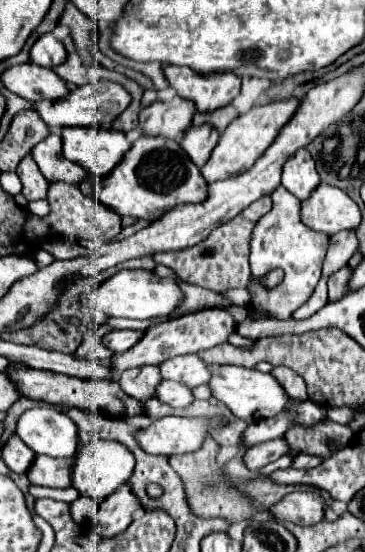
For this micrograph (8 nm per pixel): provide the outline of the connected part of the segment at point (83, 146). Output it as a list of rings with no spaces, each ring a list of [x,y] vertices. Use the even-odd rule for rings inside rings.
[[[64,127],[62,129],[62,153],[66,159],[84,167],[90,175],[102,179],[122,161],[124,153],[132,147],[122,131],[102,129],[102,127]]]

